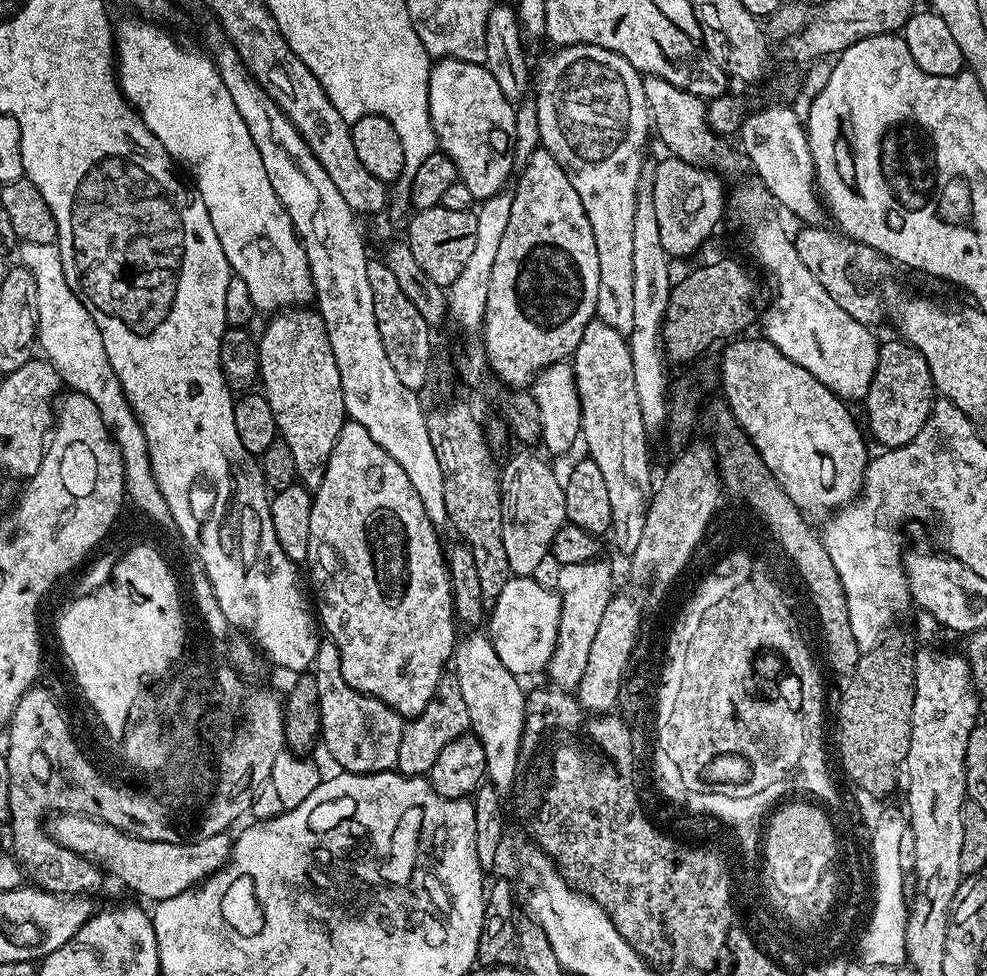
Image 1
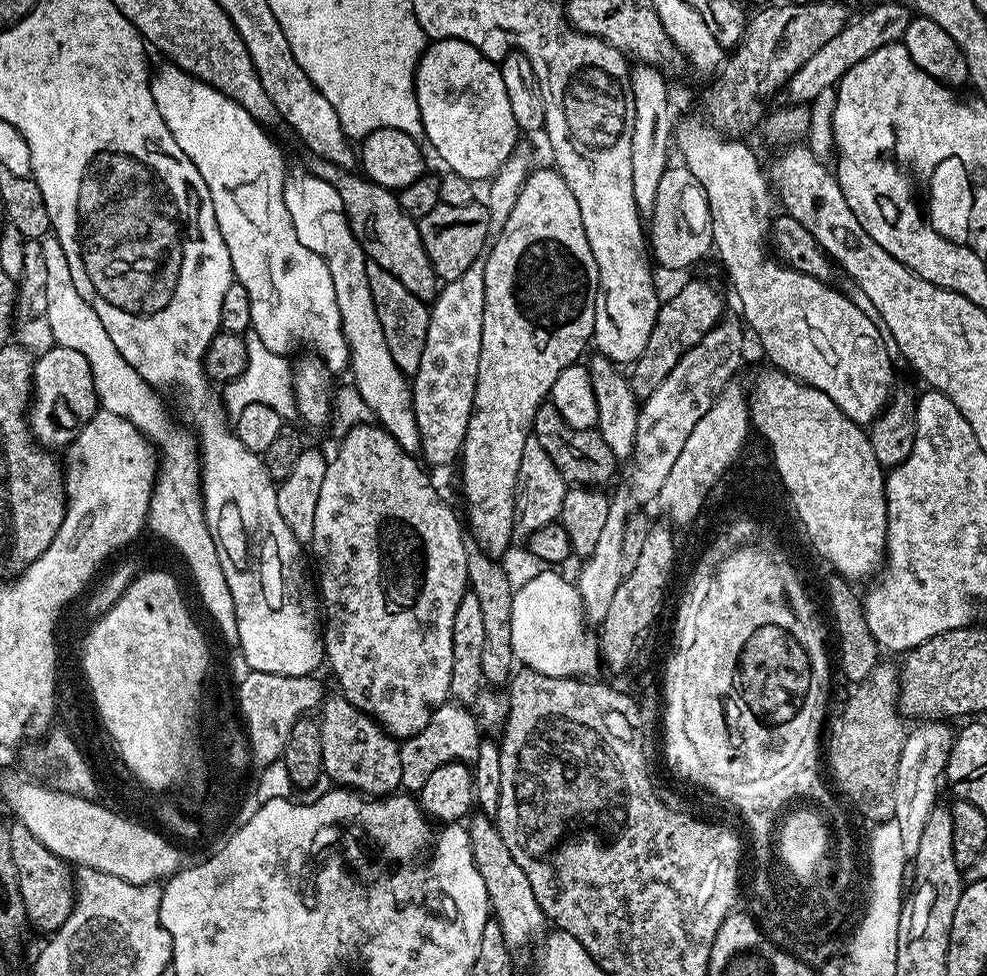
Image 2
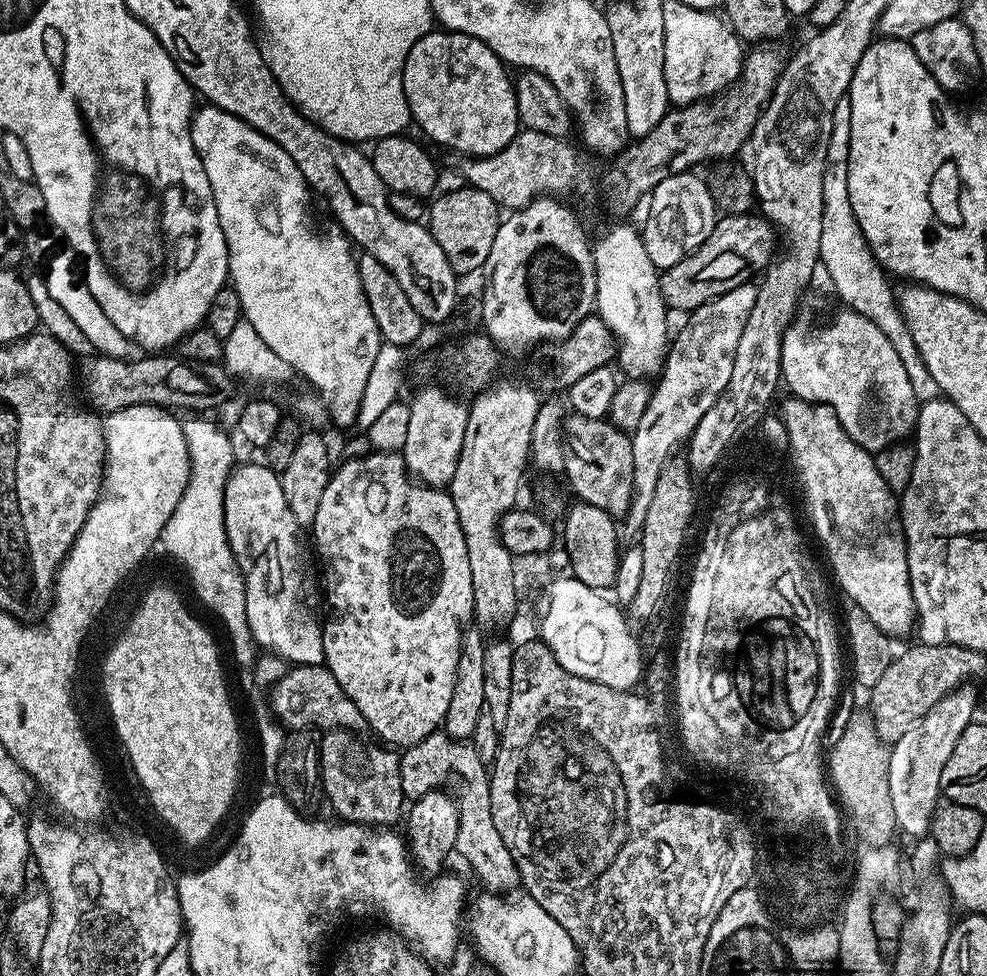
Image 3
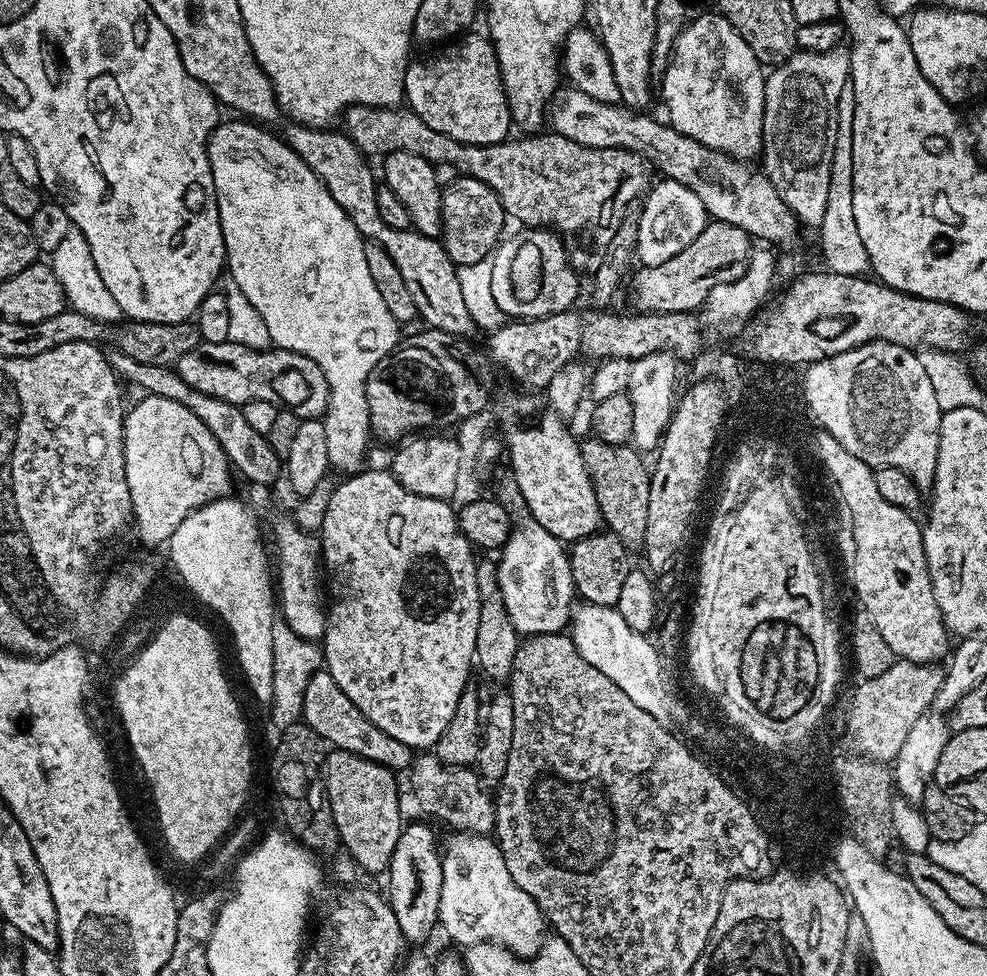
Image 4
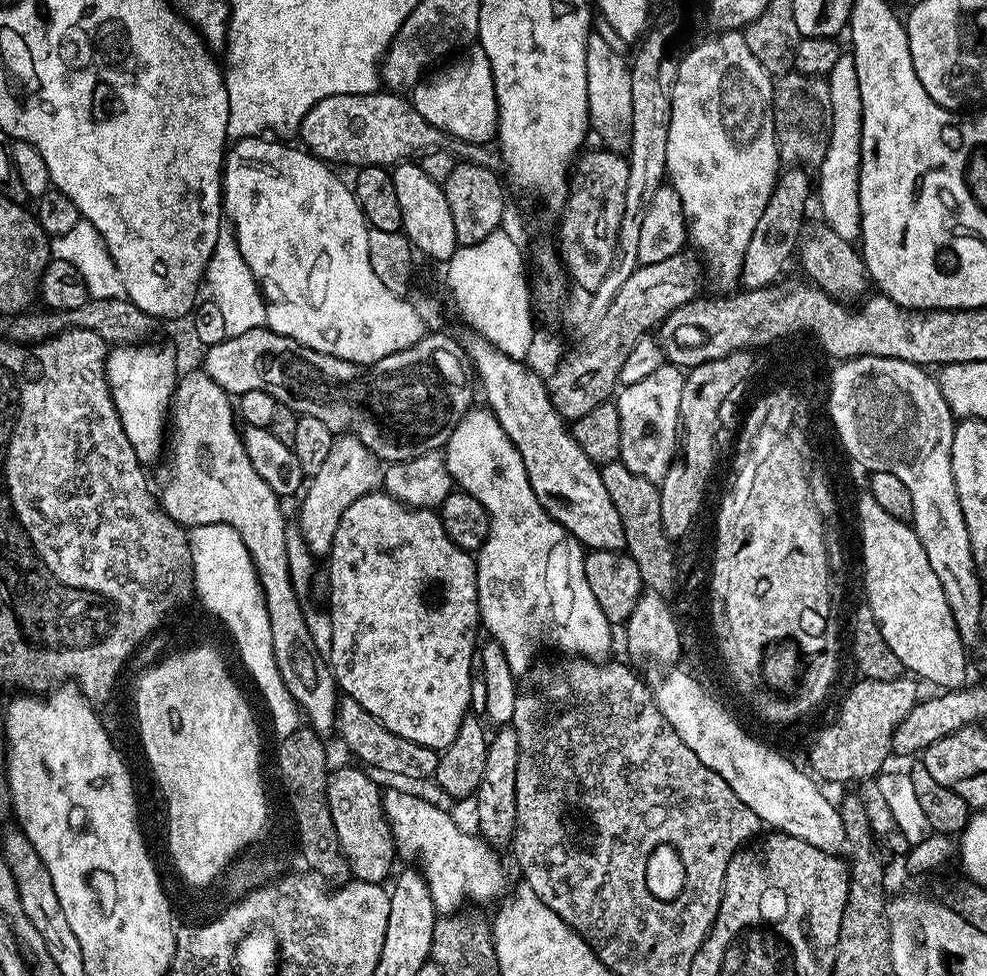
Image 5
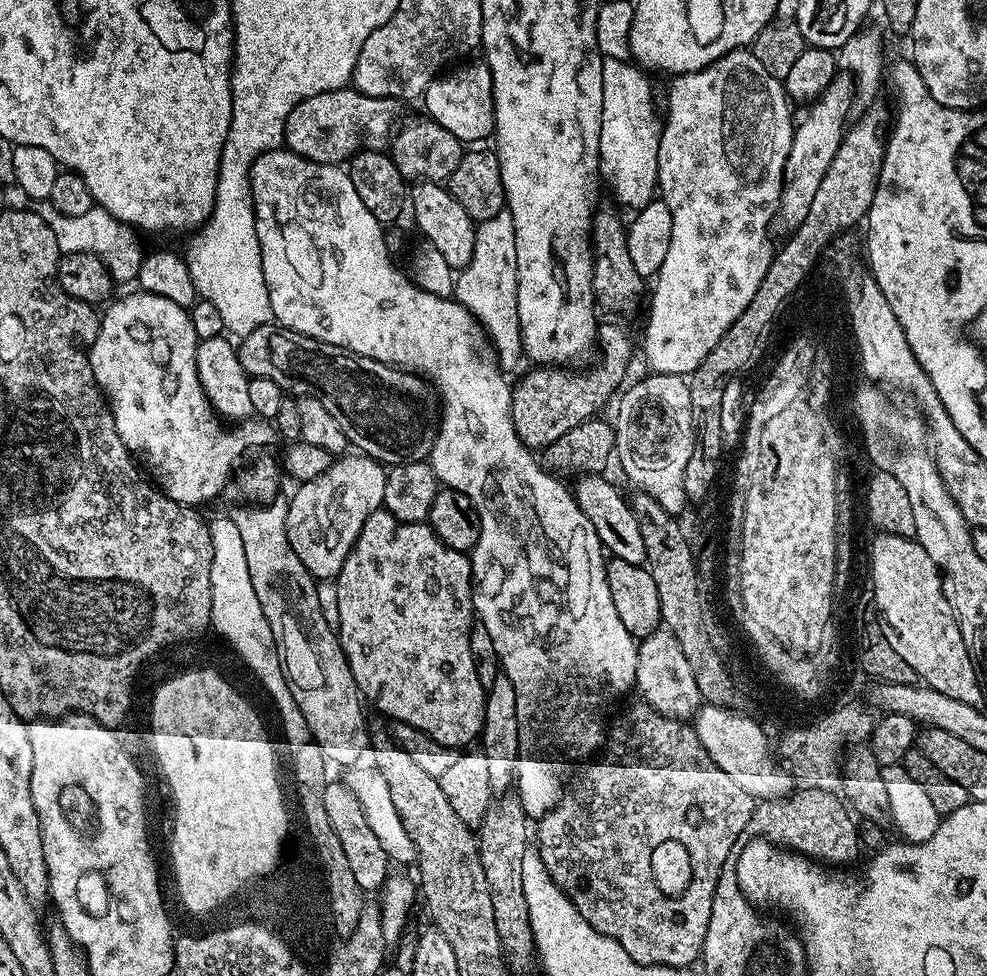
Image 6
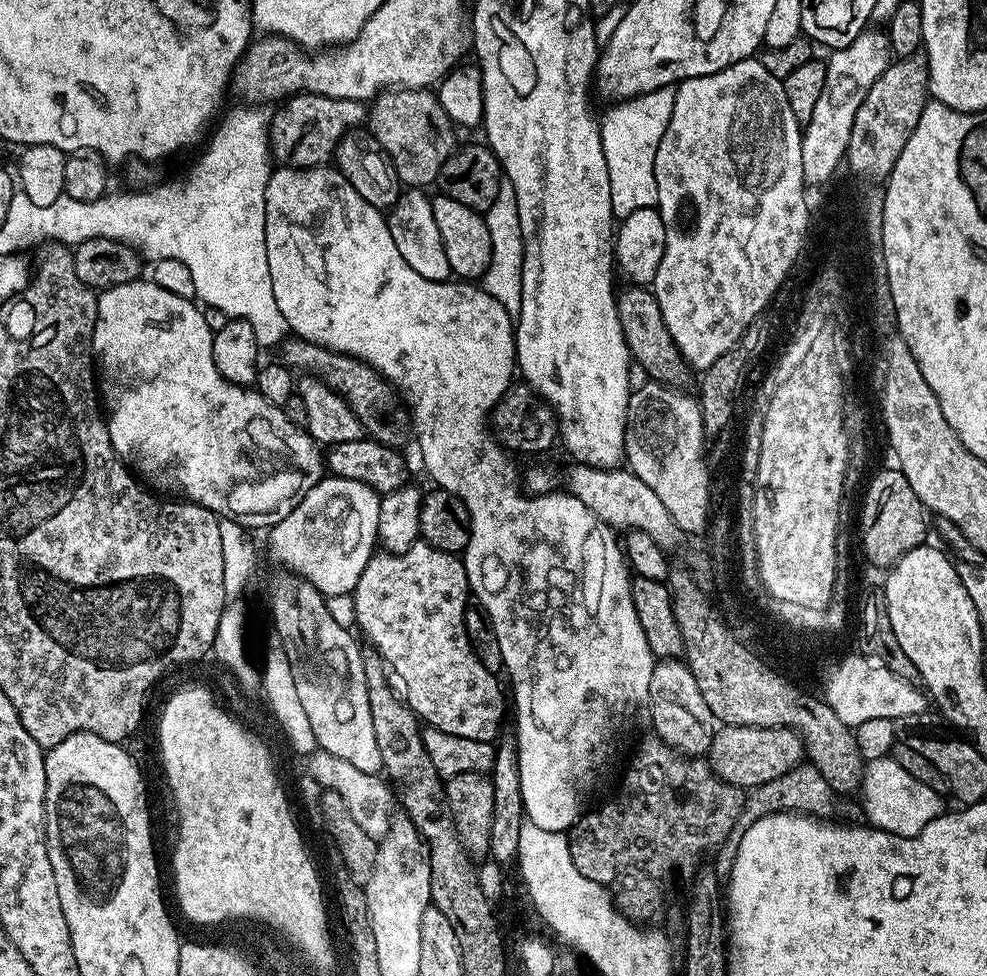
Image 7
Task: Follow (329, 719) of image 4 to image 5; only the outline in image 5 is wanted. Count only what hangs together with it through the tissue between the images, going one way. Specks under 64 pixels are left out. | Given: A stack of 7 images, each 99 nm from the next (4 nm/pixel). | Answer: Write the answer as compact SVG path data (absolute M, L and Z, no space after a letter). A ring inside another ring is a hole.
M344 696L337 703L335 731L340 732L345 746L361 760L357 761L369 769L377 768L380 772L401 776L404 780L431 781L436 775L440 761L440 752L437 749L427 748L418 742L410 742L410 738L402 738L398 734L386 730L386 726L382 726L382 722L378 722L378 718L374 718L374 714L370 714L370 710L358 706L358 702L354 702L354 698Z

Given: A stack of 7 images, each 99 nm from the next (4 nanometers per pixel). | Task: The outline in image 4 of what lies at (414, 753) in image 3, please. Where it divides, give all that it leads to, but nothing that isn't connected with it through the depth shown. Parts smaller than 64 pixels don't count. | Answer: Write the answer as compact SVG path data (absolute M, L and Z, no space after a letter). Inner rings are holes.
M420 754L413 759L410 775L417 802L426 811L436 812L438 819L449 824L449 829L475 832L478 836L488 836L495 829L496 806L490 792L484 789L486 784L479 771L443 764L435 754Z

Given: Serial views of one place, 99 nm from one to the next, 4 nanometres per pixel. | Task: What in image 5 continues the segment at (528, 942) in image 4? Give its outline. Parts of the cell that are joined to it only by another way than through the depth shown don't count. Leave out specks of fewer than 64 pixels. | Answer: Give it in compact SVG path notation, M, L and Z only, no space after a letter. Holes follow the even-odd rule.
M400 788L383 789L384 813L392 828L392 837L397 853L401 857L413 856L419 871L428 883L430 898L437 913L451 914L461 911L467 900L477 900L484 904L496 900L504 892L504 868L500 865L497 849L475 831L467 832L456 825L456 820L448 812L443 812L436 804L403 792Z

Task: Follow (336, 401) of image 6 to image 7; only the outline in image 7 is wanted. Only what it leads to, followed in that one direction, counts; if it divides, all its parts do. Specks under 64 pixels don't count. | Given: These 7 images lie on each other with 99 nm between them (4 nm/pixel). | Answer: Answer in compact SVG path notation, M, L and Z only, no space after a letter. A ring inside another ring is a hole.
M288 338L283 341L283 363L293 370L309 376L315 376L337 396L344 399L348 409L360 419L361 429L371 439L386 445L388 448L403 449L404 439L408 436L408 412L400 405L396 397L397 389L389 384L383 376L374 371L370 365L353 356L345 356L342 352L332 352L329 348L321 348L319 344L312 344L309 340Z

